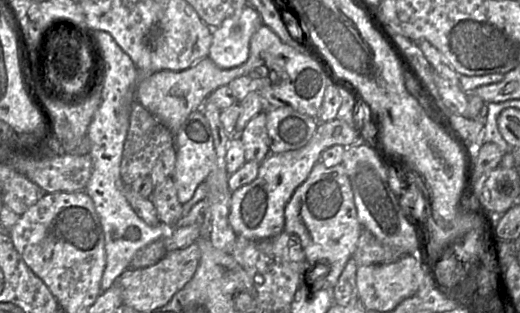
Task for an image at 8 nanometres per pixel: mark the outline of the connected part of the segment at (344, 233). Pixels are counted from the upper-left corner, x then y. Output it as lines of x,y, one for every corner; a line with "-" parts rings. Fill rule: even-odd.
319,160
284,208
284,230
300,238
306,262
328,266
323,289
333,289
347,261
354,255
363,230
358,221
353,191
342,164
326,167

